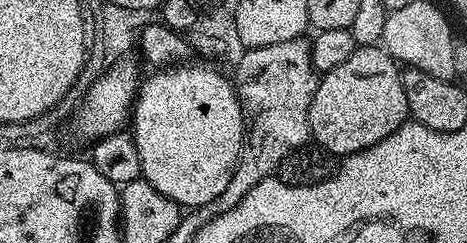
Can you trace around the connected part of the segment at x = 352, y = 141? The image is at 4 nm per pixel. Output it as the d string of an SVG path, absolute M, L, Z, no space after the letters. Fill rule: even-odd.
M358 46L347 61L324 72L317 80L309 106L312 142L330 156L354 155L395 133L410 118L407 93L403 93L402 68L380 46Z

